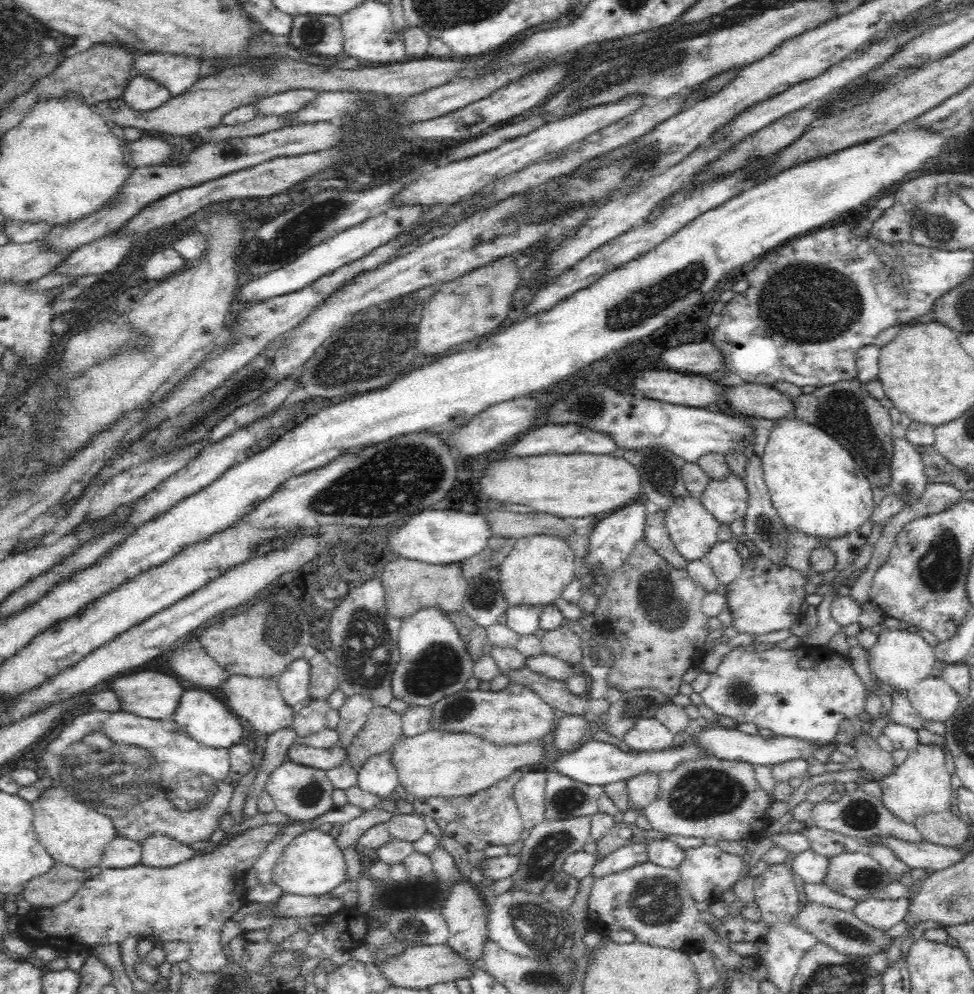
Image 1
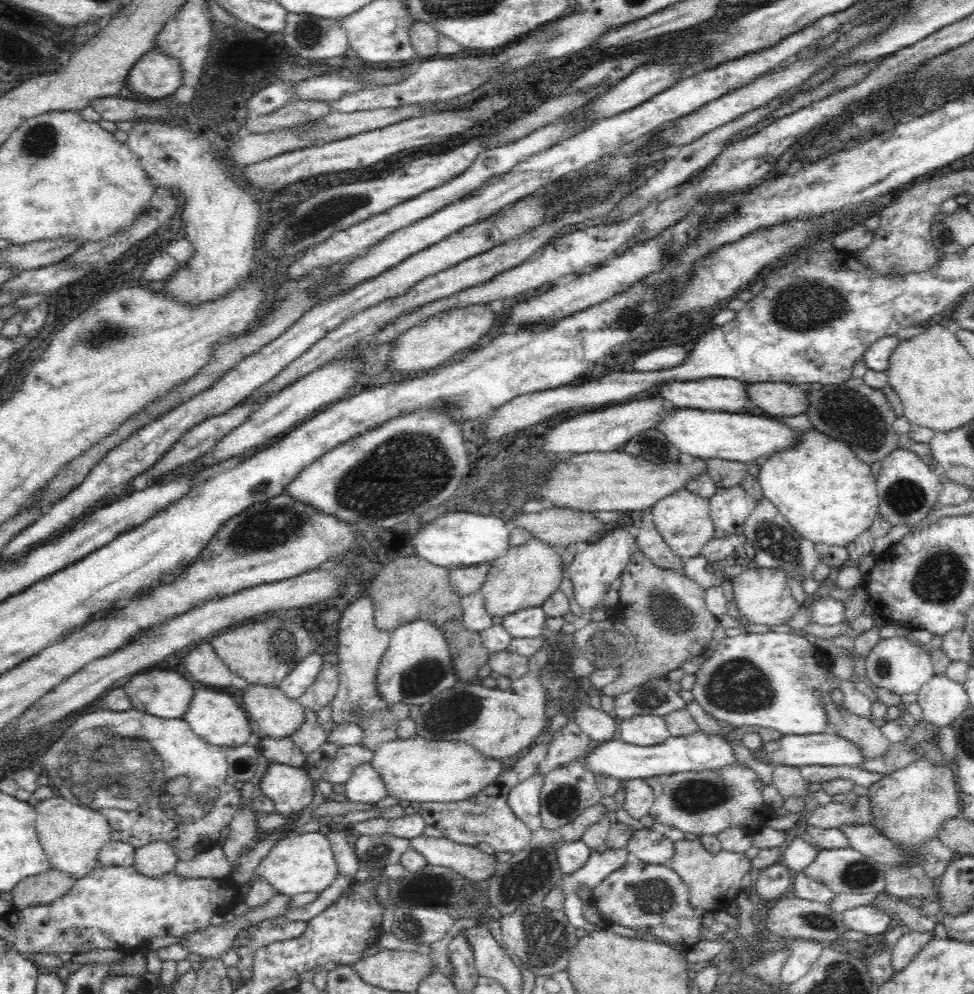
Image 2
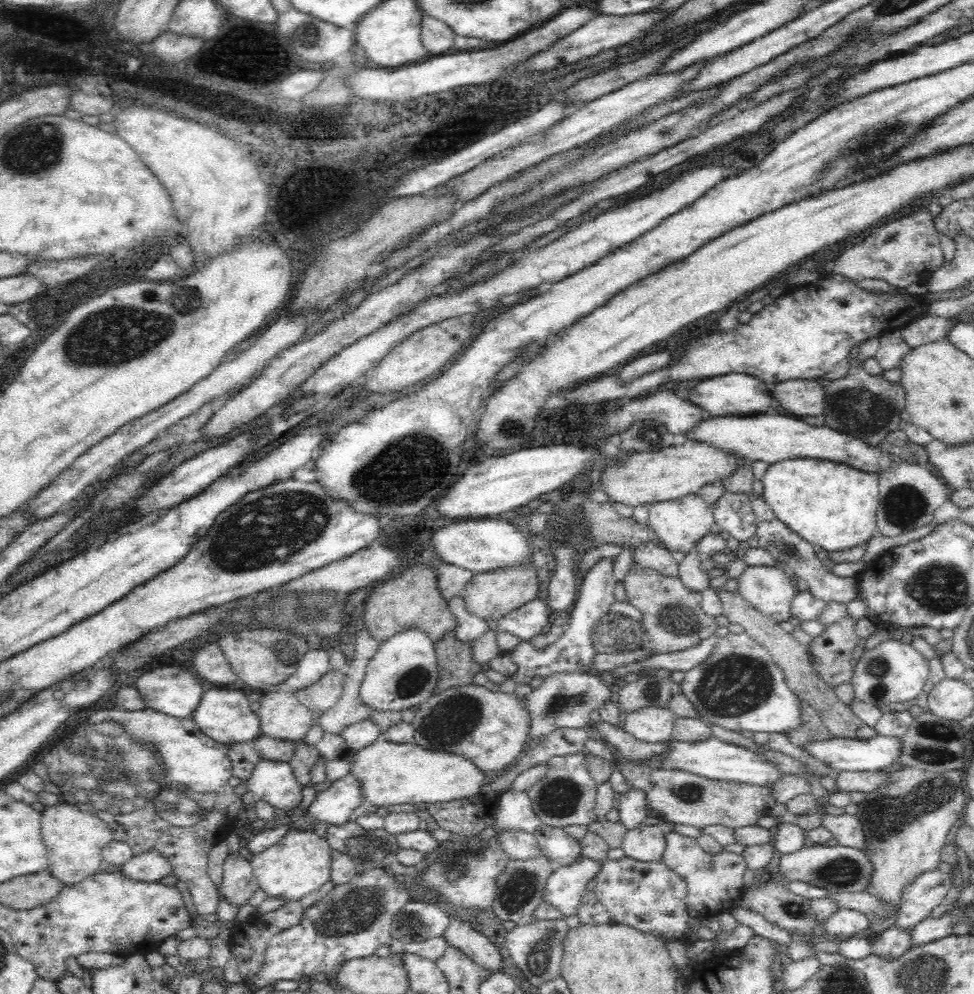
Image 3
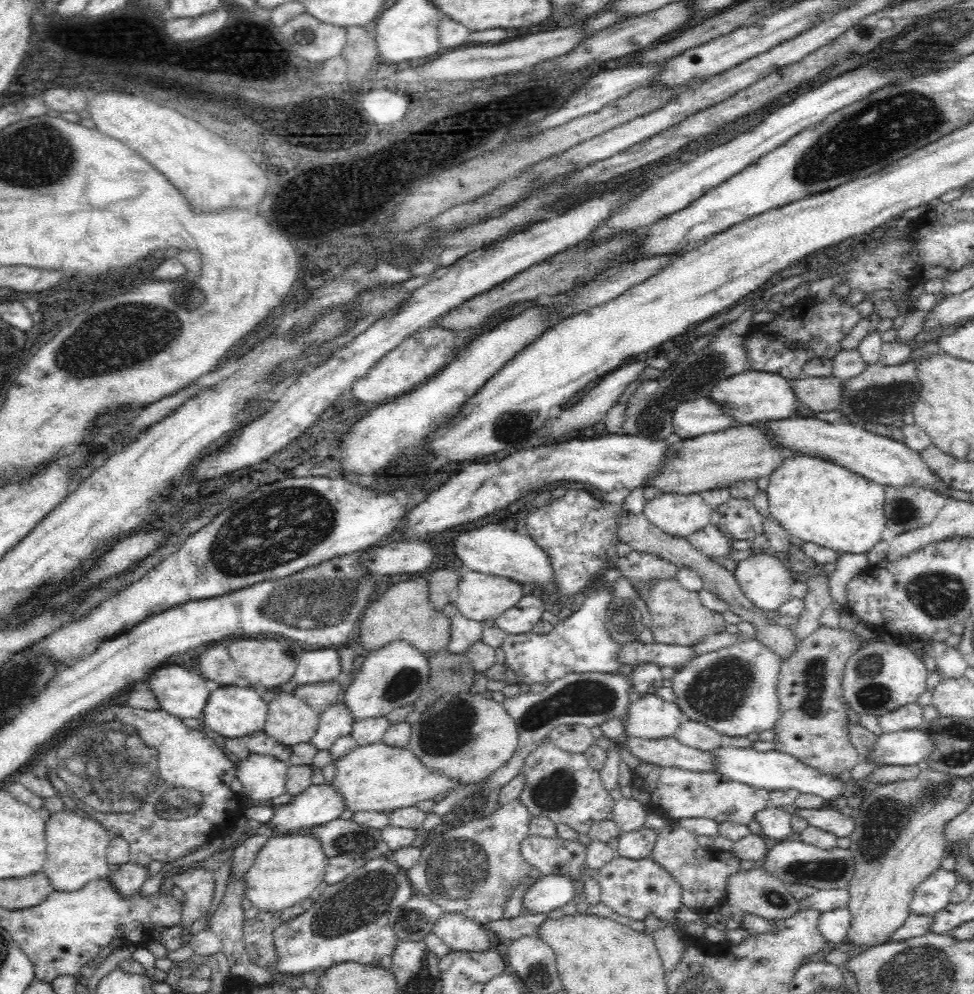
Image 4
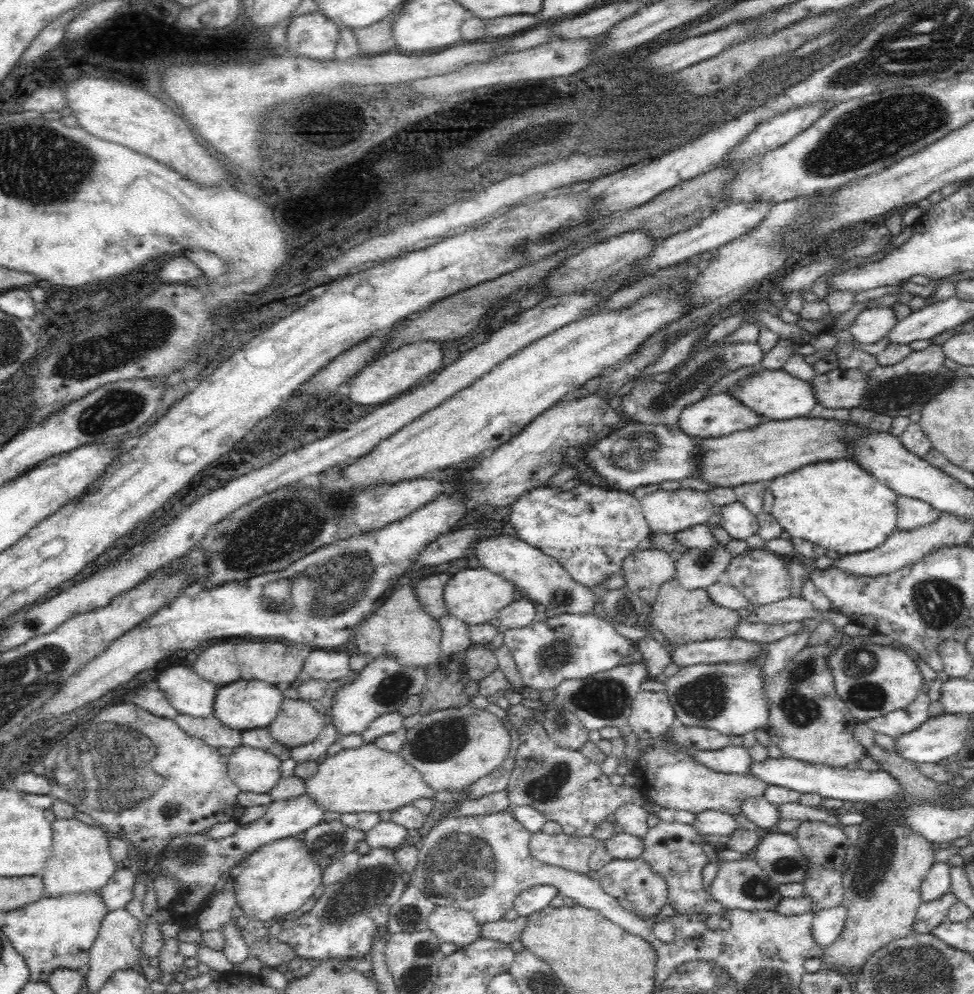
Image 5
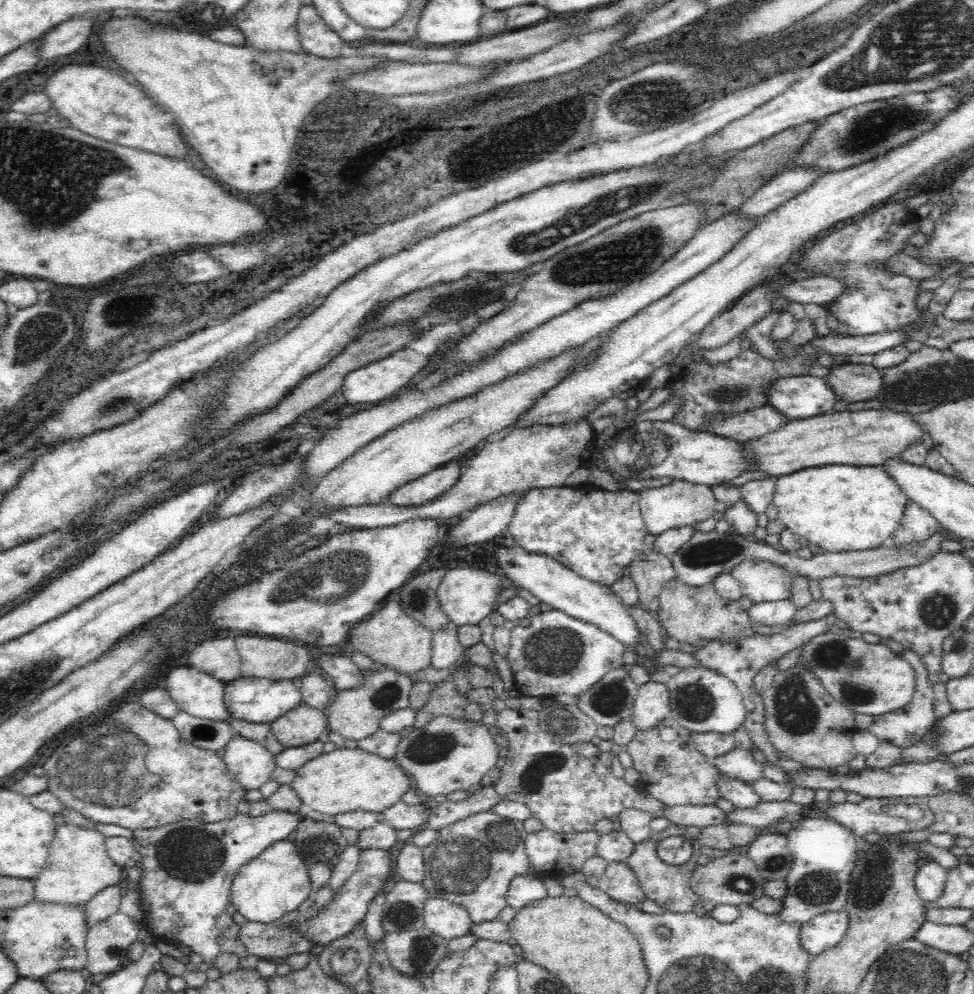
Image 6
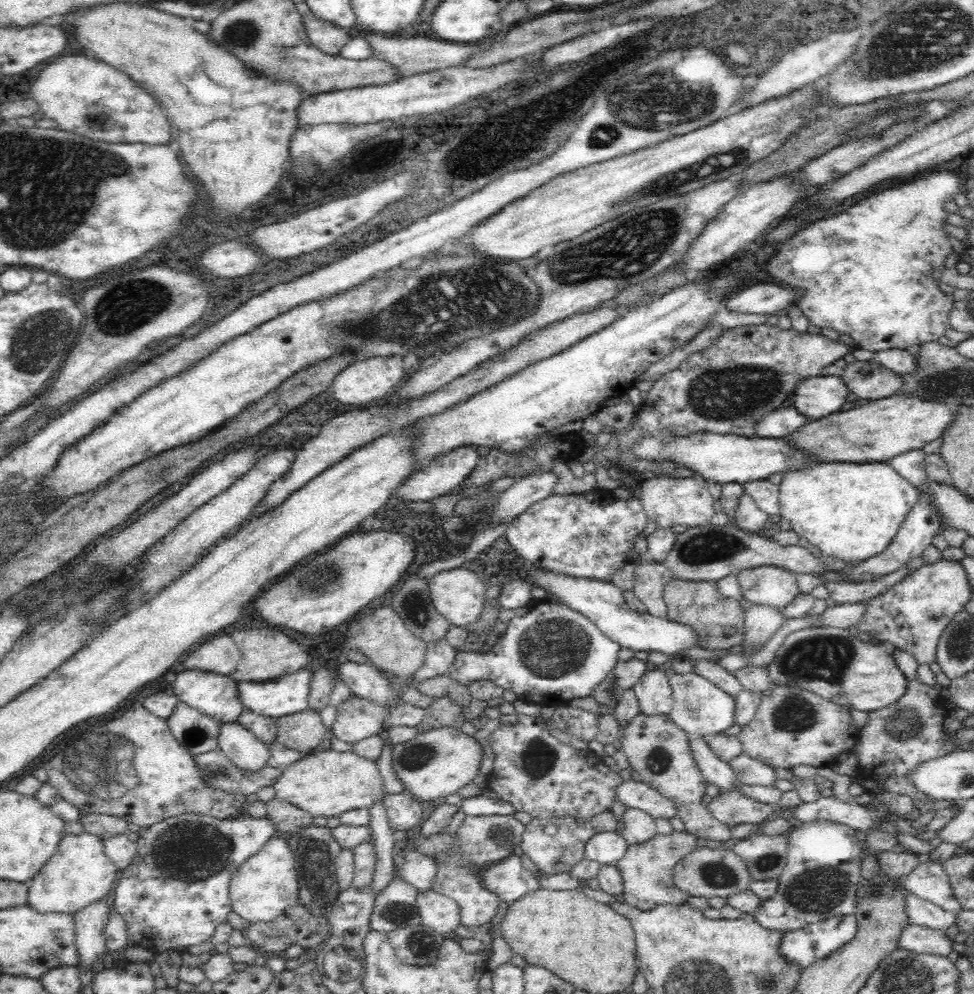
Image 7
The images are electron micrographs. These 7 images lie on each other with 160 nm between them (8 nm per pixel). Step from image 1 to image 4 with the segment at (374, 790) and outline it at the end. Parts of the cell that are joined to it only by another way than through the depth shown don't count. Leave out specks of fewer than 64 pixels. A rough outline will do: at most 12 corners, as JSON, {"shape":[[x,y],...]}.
{"shape":[[324,783],[274,805],[262,822],[282,834],[338,819],[342,795]]}

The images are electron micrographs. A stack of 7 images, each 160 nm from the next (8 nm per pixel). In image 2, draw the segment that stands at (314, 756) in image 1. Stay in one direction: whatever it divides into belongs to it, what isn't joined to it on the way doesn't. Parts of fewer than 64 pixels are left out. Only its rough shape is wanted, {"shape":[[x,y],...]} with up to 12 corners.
{"shape":[[262,736],[260,754],[270,762],[302,767],[306,757],[292,737]]}

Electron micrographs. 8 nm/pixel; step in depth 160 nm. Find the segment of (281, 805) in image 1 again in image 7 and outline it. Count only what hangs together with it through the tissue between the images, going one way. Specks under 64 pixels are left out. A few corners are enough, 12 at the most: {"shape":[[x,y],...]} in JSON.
{"shape":[[237,720],[218,722],[218,747],[235,766],[260,770],[267,744]]}

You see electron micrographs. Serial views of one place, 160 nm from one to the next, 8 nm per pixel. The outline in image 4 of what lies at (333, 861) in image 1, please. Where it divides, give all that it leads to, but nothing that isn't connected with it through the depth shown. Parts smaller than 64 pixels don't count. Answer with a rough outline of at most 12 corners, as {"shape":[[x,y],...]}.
{"shape":[[309,832],[270,838],[244,875],[258,913],[310,897],[327,856]]}

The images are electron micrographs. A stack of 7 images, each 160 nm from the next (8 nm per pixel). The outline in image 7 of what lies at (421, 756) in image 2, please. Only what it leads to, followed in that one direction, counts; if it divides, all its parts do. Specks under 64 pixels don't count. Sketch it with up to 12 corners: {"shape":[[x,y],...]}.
{"shape":[[310,752],[274,778],[274,798],[313,817],[385,794],[375,759]]}

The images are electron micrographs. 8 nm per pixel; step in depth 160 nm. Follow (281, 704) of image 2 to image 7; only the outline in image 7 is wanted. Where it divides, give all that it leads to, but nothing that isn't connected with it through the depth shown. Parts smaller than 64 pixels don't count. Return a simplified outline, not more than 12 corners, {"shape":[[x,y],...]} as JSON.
{"shape":[[310,708],[277,718],[276,740],[312,752],[325,738]]}

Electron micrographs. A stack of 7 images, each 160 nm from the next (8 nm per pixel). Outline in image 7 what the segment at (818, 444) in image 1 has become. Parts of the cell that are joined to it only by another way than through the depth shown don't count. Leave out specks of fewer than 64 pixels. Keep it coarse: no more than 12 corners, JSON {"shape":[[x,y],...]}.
{"shape":[[887,462],[786,471],[779,514],[846,564],[886,550],[919,499]]}

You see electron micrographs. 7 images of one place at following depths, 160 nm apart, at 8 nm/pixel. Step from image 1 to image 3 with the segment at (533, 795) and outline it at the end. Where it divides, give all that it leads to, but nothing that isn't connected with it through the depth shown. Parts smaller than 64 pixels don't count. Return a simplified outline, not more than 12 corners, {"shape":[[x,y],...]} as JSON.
{"shape":[[526,791],[500,796],[495,836],[508,830],[535,832],[541,821]]}

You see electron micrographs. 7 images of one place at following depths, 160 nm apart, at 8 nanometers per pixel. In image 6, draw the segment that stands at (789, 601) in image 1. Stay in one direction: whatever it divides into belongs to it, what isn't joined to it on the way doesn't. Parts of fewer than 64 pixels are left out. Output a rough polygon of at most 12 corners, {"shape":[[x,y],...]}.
{"shape":[[746,560],[732,571],[753,603],[791,599],[784,568]]}

